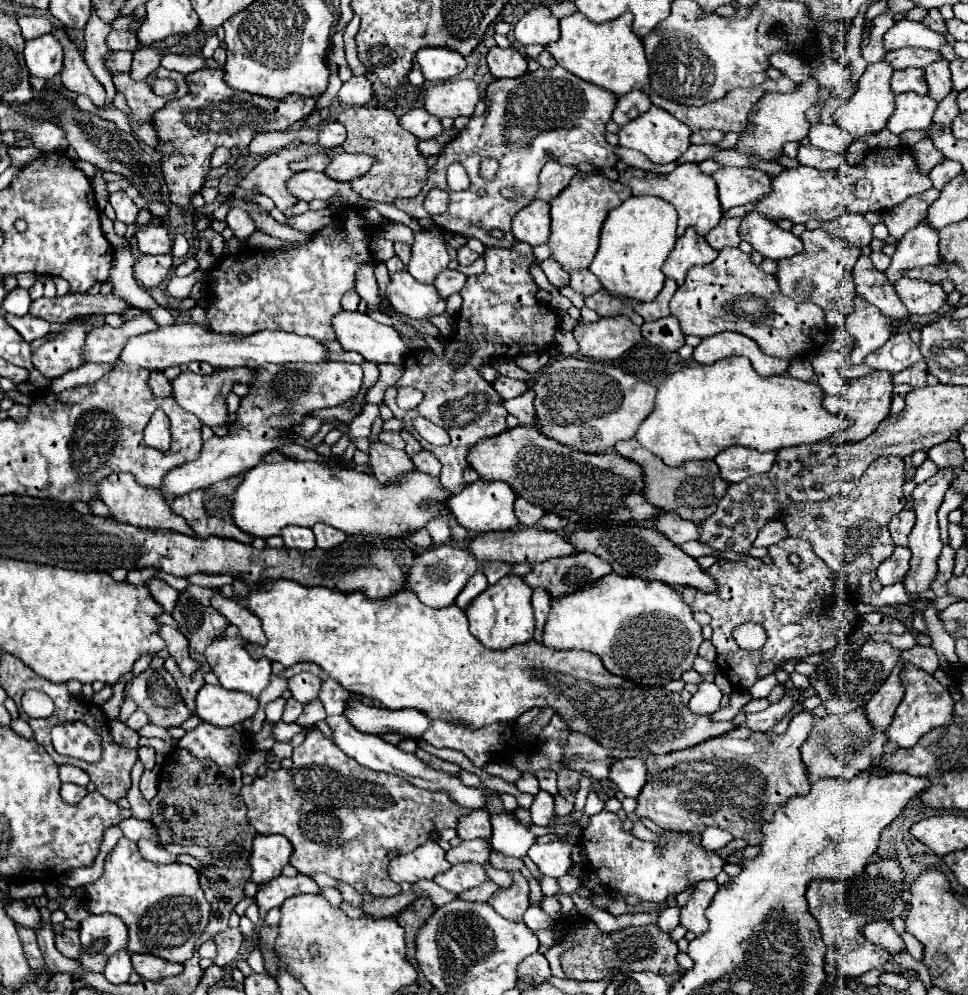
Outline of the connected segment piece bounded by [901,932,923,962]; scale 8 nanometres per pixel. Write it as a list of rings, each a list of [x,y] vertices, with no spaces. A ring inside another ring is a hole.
[[[903,932],[901,938],[905,940],[905,950],[907,950],[917,962],[921,962],[921,960],[923,960],[923,944],[921,944],[915,936],[911,936],[911,934],[907,934],[907,932]]]

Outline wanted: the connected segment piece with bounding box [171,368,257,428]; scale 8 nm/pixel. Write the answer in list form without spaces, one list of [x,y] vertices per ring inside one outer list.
[[[217,368],[213,374],[205,376],[205,374],[195,374],[191,370],[185,370],[181,372],[173,382],[173,398],[177,400],[177,404],[195,414],[203,424],[215,428],[215,426],[223,426],[227,424],[227,406],[225,406],[225,398],[227,394],[231,392],[233,384],[235,382],[241,382],[241,384],[251,384],[251,380],[257,378],[257,370],[249,370],[249,368]]]

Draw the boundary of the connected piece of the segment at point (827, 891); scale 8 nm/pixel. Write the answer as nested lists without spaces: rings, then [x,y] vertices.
[[[895,858],[875,860],[867,864],[861,876],[851,880],[813,880],[807,888],[807,902],[811,916],[819,922],[821,938],[827,948],[825,962],[849,978],[881,968],[891,956],[883,948],[873,948],[863,936],[863,926],[875,920],[893,920],[907,914],[907,902],[903,900],[905,870]]]

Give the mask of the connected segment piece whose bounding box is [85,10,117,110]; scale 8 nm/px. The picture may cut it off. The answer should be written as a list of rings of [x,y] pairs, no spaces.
[[[93,10],[91,18],[85,26],[85,42],[87,42],[85,62],[106,91],[105,104],[99,110],[113,110],[115,108],[113,98],[115,98],[117,90],[115,90],[112,74],[105,67],[105,56],[111,52],[107,46],[107,36],[111,34],[111,30],[113,30],[113,24],[99,20],[97,12]]]

